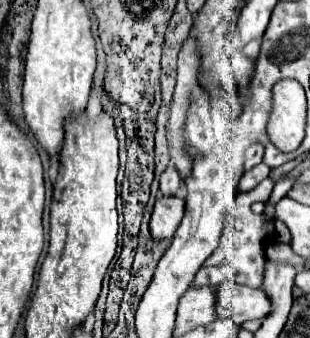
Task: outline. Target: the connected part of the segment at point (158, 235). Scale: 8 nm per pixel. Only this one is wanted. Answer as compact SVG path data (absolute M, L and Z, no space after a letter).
M160 197L154 203L150 219L150 237L154 241L168 241L176 233L184 217L184 199L182 197Z

